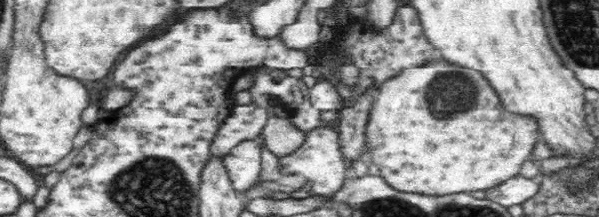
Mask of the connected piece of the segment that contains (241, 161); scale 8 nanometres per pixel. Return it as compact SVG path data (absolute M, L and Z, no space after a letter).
M241 140L221 157L221 166L231 179L231 188L243 196L251 188L258 188L261 181L261 148L258 140Z

